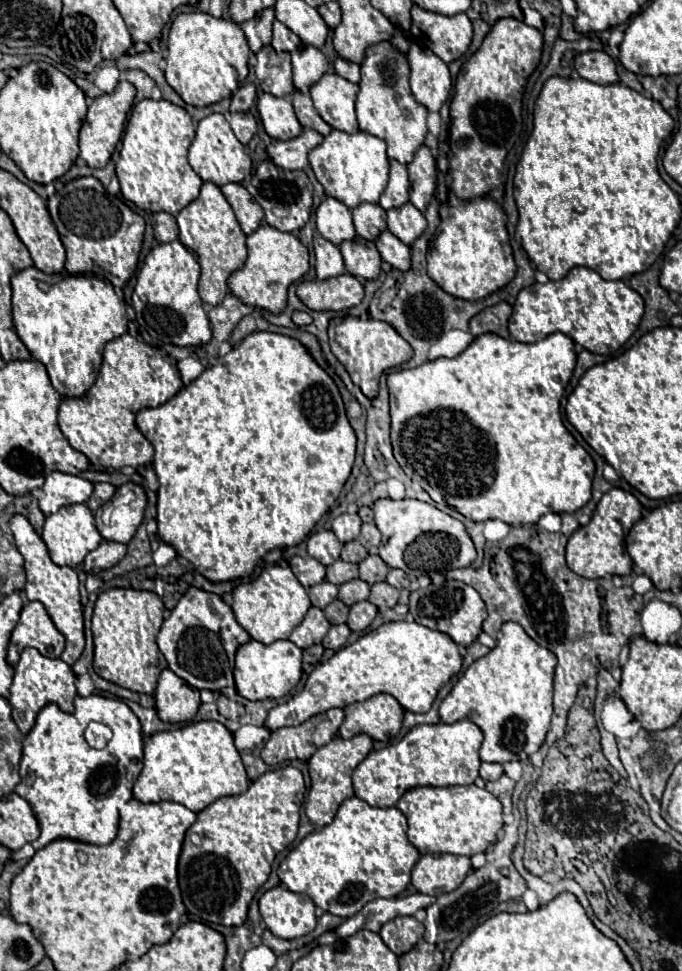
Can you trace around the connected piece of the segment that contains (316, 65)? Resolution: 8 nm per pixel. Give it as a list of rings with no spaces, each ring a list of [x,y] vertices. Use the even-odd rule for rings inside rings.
[[[300,47],[300,51],[292,53],[292,79],[294,89],[300,93],[308,93],[312,85],[328,71],[328,61],[316,47]]]

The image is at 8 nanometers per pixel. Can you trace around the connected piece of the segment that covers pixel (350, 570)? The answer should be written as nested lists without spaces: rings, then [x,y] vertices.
[[[338,559],[330,567],[326,567],[326,581],[334,583],[334,585],[348,583],[356,577],[358,577],[358,565],[354,565],[354,563],[346,563],[346,561]]]

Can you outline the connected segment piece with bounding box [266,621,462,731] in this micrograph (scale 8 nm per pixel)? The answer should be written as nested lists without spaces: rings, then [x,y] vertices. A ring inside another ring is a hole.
[[[414,621],[384,623],[378,629],[362,635],[348,647],[342,647],[326,663],[320,663],[308,677],[306,687],[282,705],[276,705],[268,713],[266,727],[276,731],[280,727],[296,727],[310,717],[324,713],[328,709],[340,707],[354,701],[366,701],[378,693],[392,695],[406,711],[426,713],[438,691],[462,669],[462,655],[458,645],[440,631],[432,631]],[[320,683],[324,687],[322,695],[314,695],[310,689]]]

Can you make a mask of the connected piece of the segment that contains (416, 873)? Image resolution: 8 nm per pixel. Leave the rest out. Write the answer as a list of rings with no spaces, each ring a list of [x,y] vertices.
[[[422,855],[412,869],[412,885],[418,893],[438,897],[454,891],[472,871],[470,859],[460,855]]]

